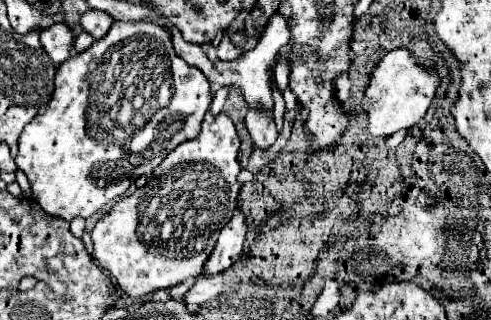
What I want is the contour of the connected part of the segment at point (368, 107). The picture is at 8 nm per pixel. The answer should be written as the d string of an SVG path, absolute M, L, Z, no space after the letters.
M405 48L391 50L381 62L375 64L371 80L363 98L363 112L367 114L367 134L373 138L387 138L399 130L413 128L427 112L431 98L439 86L439 78L423 70Z

